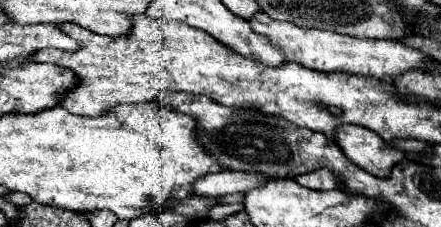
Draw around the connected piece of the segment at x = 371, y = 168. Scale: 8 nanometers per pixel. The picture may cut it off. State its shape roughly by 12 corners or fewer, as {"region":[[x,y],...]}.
{"region":[[339,126],[337,144],[353,164],[379,178],[405,158],[379,134]]}

